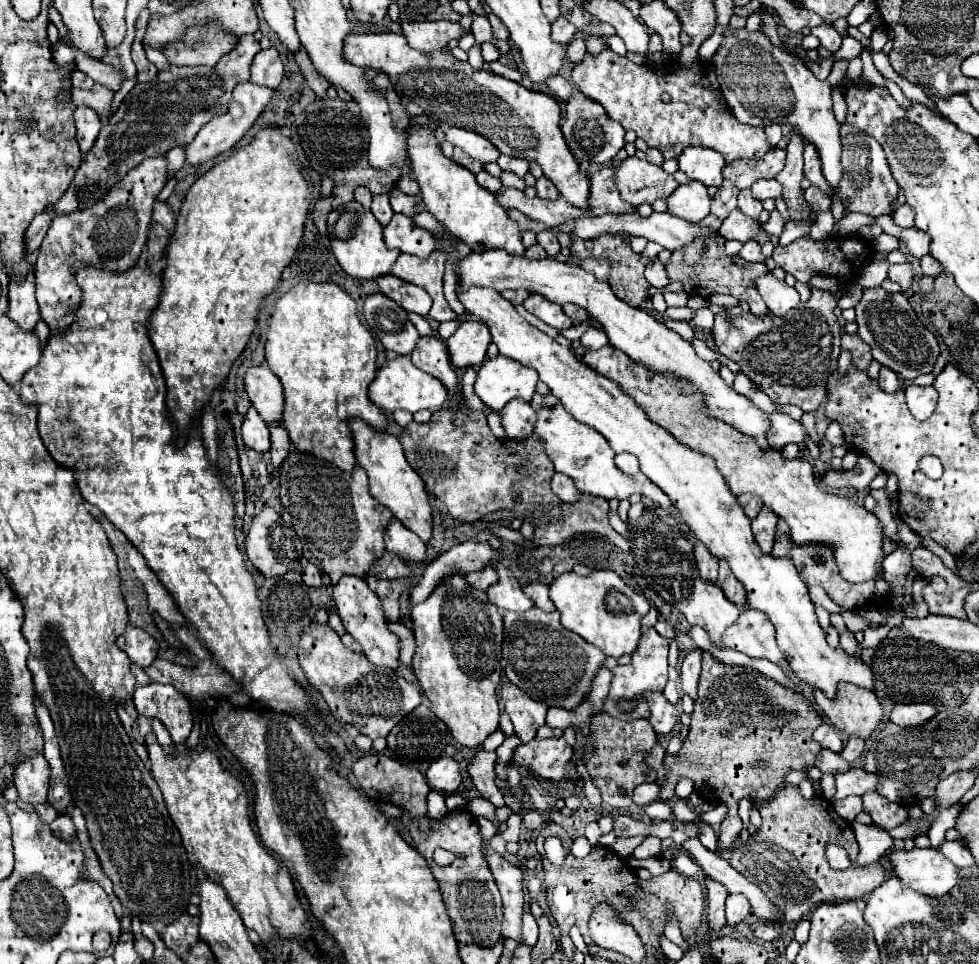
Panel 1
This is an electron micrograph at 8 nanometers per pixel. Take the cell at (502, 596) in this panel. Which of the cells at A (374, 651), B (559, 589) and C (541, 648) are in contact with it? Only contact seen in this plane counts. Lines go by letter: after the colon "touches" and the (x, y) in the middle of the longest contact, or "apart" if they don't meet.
A: apart
B: apart
C: touches (517, 612)

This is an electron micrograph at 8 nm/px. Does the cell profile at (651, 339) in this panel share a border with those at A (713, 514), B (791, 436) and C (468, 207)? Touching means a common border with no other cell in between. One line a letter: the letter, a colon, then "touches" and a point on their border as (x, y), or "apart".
A: touches (479, 287)
B: touches (768, 430)
C: touches (498, 249)

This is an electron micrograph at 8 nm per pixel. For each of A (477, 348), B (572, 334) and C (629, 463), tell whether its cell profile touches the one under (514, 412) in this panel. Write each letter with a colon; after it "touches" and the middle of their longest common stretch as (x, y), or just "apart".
A: apart
B: apart
C: apart

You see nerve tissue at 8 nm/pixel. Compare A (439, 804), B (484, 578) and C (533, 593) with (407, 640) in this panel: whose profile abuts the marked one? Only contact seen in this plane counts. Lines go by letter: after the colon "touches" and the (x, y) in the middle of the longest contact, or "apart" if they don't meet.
A: apart
B: apart
C: apart

